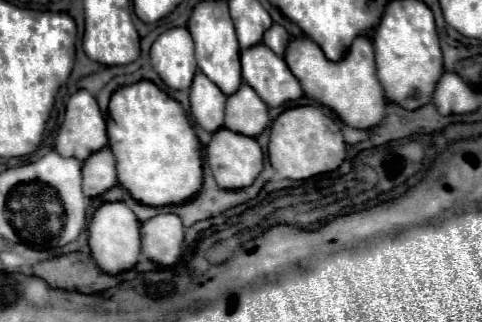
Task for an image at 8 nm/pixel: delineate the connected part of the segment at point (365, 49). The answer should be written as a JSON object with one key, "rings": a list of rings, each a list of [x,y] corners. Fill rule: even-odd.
{"rings":[[[361,35],[361,39],[355,39],[353,47],[349,49],[349,55],[345,55],[341,63],[325,59],[323,51],[309,37],[291,39],[285,53],[285,63],[289,65],[293,75],[297,75],[297,79],[301,81],[305,95],[319,101],[323,107],[335,111],[345,125],[355,129],[373,129],[383,121],[387,99],[375,75],[373,45],[367,37]]]}

